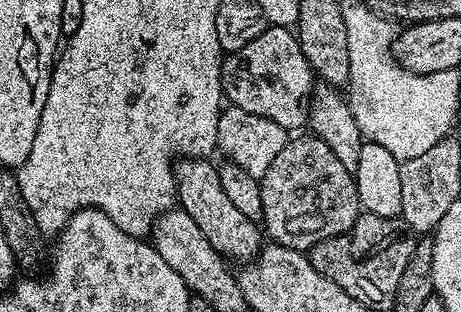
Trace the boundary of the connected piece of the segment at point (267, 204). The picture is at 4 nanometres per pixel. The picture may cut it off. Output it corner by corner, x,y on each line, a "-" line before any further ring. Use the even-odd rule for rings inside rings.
293,136
288,145
282,147
282,151
278,151
278,156
274,159
274,163
270,163
266,175
259,178
264,212
263,232
267,236
269,233
272,236
269,238
275,244
301,251
310,251
326,239
349,233
362,212
353,173
342,167
338,155
334,155
334,151
330,151
330,147
326,147
326,143
322,143
320,137
307,136

